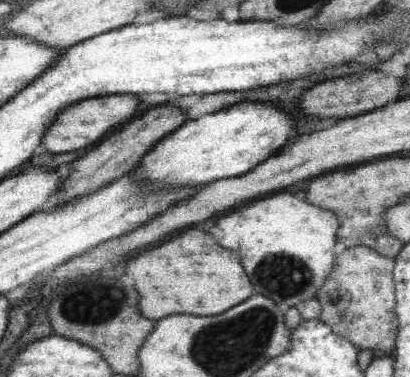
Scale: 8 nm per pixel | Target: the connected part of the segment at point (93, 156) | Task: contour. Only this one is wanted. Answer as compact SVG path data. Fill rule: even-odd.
M168 103L158 106L148 105L135 119L124 125L123 130L111 135L99 146L71 163L72 172L65 177L61 185L61 191L50 204L55 207L74 203L76 199L82 199L103 187L108 187L117 179L120 179L134 171L144 157L153 147L165 138L169 133L176 131L186 119L185 111L171 106Z

